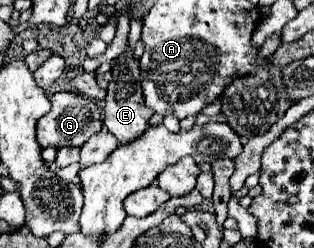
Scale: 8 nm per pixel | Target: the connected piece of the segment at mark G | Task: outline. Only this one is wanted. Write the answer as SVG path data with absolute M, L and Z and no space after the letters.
M56 92L52 94L50 102L52 102L52 110L46 116L42 116L36 124L36 140L42 148L82 146L90 136L100 132L102 118L100 118L100 108L94 100L82 98L80 94L74 94L74 92Z

